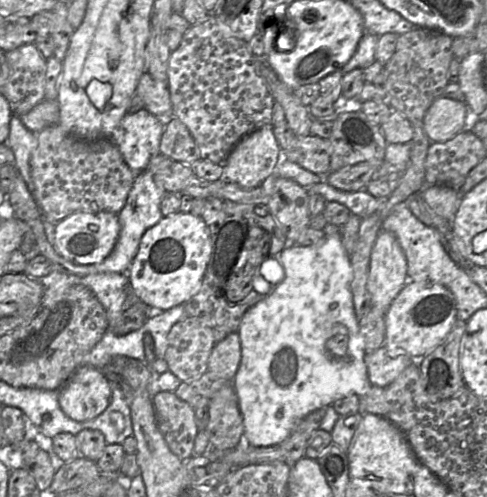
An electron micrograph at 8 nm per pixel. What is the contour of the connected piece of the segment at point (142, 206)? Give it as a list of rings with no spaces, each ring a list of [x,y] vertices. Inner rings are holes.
[[[144,170],[136,176],[133,186],[128,194],[126,203],[122,210],[117,214],[120,223],[120,234],[112,252],[100,263],[81,265],[69,261],[60,256],[54,249],[53,245],[48,241],[43,241],[38,246],[38,254],[49,259],[54,270],[63,273],[70,273],[77,276],[87,276],[90,274],[99,274],[107,272],[126,273],[129,270],[134,257],[137,254],[139,244],[143,234],[152,226],[156,225],[163,217],[160,204],[164,193],[163,187],[159,186],[153,179],[148,170]]]

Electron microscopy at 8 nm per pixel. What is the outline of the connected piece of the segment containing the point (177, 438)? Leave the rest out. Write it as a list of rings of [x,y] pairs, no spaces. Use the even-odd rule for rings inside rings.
[[[158,392],[152,398],[156,424],[169,449],[185,462],[193,455],[198,428],[194,409],[174,392]]]

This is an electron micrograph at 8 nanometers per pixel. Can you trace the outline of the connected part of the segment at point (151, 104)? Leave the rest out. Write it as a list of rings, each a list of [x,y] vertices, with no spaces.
[[[145,71],[139,79],[136,94],[143,100],[144,108],[161,120],[174,117],[168,84],[155,80]]]

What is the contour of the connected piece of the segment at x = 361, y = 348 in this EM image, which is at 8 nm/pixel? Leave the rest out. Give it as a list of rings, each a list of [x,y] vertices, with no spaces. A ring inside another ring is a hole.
[[[326,234],[320,242],[312,246],[288,245],[275,259],[283,267],[283,280],[273,286],[268,295],[245,312],[237,332],[241,340],[241,362],[232,380],[232,385],[237,394],[239,409],[243,418],[244,437],[253,447],[279,446],[288,438],[297,422],[312,411],[326,408],[347,395],[362,396],[372,386],[368,380],[368,372],[365,365],[365,341],[360,334],[359,320],[355,314],[353,295],[350,288],[353,280],[351,256],[343,246],[341,234]]]

